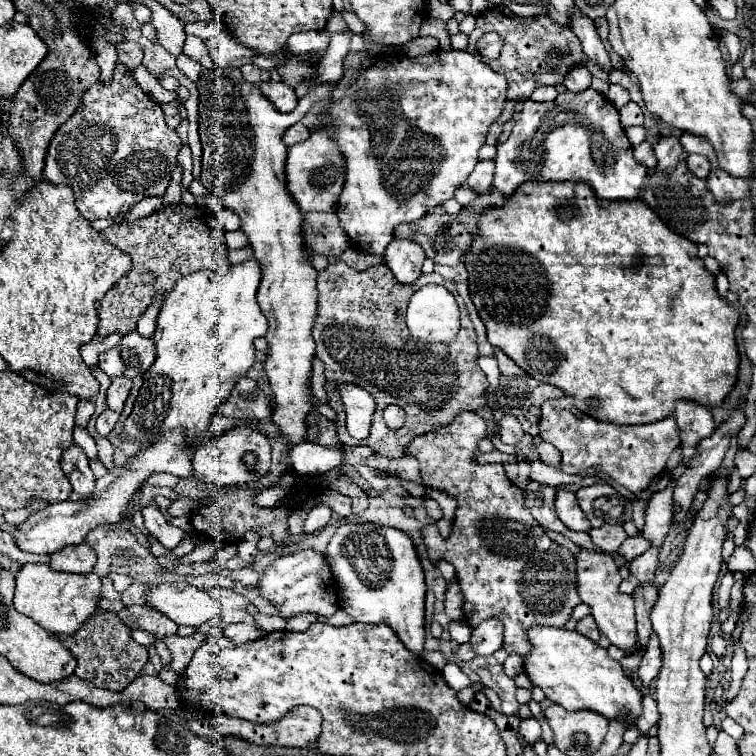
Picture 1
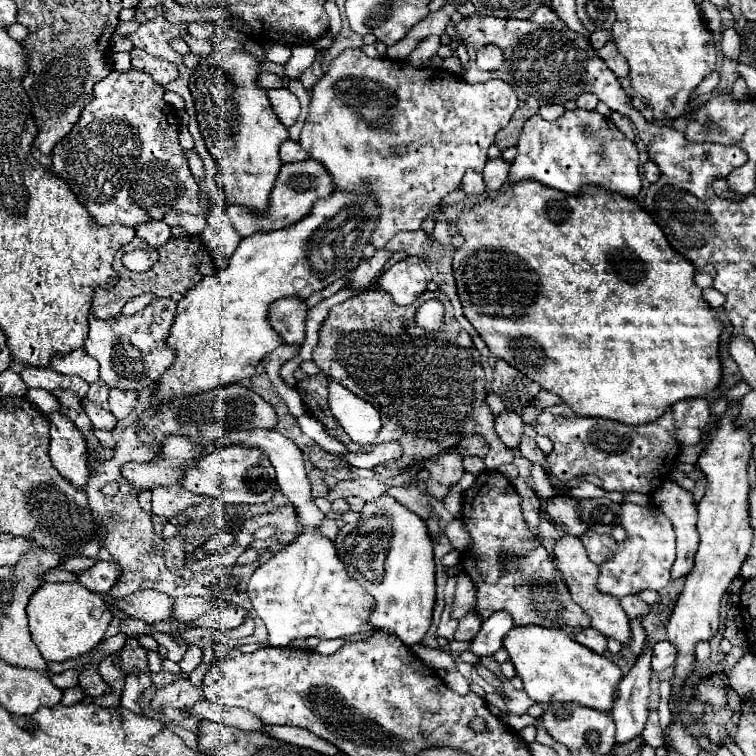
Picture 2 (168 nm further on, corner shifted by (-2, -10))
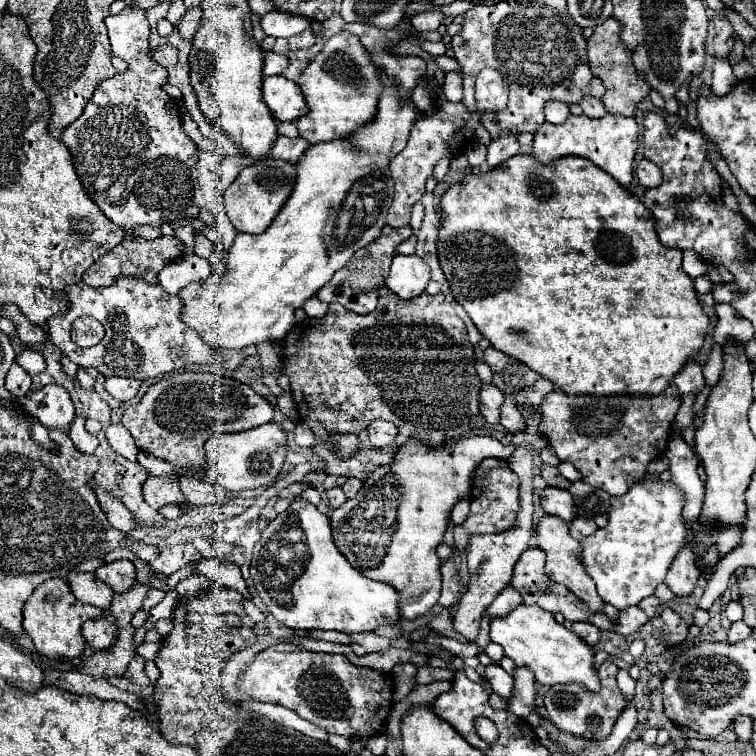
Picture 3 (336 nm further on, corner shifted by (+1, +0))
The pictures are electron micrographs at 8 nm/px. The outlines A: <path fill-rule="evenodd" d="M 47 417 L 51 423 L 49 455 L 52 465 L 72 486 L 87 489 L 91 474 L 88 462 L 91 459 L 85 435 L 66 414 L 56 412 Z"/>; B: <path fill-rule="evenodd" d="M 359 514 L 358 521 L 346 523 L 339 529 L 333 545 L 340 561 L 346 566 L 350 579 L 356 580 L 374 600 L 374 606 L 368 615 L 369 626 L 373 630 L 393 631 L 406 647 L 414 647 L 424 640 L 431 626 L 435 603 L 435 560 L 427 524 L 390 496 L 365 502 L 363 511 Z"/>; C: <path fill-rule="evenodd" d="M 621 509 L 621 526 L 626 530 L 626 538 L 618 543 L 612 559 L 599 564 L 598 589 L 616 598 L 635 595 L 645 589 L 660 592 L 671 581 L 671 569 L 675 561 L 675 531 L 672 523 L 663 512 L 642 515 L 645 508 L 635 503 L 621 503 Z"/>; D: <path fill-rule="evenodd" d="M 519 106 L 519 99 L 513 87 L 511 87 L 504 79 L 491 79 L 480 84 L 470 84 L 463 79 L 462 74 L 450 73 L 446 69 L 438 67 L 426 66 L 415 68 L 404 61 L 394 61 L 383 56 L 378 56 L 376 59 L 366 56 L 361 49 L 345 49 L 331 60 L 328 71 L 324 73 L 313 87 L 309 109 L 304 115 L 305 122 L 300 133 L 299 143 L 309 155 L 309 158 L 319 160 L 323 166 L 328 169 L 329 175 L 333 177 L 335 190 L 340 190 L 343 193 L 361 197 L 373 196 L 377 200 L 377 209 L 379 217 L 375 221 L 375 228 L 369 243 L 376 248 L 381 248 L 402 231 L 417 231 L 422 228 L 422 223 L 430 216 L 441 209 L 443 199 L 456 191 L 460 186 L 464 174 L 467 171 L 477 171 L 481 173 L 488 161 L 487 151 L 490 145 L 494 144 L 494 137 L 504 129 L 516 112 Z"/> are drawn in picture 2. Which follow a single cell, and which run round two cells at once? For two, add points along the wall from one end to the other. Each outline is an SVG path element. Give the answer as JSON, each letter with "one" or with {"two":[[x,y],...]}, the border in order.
{"A":"one","B":"one","C":"one","D":"one"}

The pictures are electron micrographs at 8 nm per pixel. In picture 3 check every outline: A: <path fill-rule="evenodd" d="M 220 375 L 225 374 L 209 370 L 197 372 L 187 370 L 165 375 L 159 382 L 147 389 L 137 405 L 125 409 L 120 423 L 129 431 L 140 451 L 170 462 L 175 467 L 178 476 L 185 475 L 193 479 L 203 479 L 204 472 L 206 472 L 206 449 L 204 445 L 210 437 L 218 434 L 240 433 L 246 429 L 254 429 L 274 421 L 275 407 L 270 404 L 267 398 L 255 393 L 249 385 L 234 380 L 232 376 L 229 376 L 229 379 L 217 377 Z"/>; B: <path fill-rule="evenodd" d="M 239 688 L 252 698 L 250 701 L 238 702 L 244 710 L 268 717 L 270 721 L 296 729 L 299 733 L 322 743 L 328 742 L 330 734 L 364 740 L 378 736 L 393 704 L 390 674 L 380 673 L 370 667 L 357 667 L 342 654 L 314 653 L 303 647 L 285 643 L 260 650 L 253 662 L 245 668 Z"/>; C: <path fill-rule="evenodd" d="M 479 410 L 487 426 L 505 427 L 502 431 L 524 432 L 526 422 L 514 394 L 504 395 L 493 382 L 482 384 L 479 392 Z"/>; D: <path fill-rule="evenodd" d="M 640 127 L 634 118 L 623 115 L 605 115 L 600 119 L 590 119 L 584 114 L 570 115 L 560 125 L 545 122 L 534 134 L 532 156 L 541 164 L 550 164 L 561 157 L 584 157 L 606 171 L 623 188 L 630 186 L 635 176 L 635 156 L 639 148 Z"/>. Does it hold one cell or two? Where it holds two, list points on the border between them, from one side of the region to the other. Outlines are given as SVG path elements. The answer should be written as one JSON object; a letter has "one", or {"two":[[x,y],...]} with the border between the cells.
{"A":"one","B":{"two":[[252,700],[256,699],[280,704],[312,723],[318,724],[330,733]]},"C":{"two":[[504,395],[499,408],[499,426]]},"D":"one"}

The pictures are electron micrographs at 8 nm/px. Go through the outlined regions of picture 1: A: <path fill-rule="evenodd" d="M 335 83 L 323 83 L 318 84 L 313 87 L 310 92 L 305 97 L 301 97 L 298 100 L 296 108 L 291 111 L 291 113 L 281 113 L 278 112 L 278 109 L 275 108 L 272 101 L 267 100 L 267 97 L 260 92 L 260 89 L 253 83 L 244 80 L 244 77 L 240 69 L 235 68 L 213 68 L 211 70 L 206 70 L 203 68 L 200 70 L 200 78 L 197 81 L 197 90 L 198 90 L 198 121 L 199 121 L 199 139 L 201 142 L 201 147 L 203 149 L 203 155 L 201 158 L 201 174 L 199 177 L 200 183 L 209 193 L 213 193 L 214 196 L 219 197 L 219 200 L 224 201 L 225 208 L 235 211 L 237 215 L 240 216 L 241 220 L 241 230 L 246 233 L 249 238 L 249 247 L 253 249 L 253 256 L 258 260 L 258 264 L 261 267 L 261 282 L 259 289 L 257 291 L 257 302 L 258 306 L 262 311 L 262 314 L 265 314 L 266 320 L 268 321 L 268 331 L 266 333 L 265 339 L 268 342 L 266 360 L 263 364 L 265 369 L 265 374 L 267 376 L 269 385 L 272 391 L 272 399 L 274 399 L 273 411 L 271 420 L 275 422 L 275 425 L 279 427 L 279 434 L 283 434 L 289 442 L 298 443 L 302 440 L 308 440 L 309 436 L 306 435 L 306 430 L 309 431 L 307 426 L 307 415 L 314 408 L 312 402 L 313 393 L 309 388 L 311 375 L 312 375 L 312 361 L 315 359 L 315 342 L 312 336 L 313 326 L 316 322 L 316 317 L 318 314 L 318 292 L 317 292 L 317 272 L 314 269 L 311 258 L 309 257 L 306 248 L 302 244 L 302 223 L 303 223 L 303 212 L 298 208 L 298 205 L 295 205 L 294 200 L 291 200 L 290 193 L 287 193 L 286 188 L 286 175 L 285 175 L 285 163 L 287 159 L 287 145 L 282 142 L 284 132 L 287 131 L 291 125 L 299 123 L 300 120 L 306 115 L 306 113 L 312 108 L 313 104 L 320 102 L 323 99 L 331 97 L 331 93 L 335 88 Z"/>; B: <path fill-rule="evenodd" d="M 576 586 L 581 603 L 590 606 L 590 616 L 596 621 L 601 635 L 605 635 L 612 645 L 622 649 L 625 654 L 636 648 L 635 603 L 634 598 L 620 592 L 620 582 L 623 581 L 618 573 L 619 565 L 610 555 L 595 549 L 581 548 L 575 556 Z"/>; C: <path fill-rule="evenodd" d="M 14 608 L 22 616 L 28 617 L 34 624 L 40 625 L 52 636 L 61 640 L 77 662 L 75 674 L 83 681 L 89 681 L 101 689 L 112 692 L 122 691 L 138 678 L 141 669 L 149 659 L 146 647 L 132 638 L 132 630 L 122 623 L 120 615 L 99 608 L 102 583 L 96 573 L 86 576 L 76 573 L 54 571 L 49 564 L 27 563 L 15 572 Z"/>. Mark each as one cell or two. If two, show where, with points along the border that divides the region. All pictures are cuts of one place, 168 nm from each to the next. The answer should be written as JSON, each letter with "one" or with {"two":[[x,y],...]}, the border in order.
{"A":"one","B":"one","C":{"two":[[99,608],[76,632],[58,637]]}}

